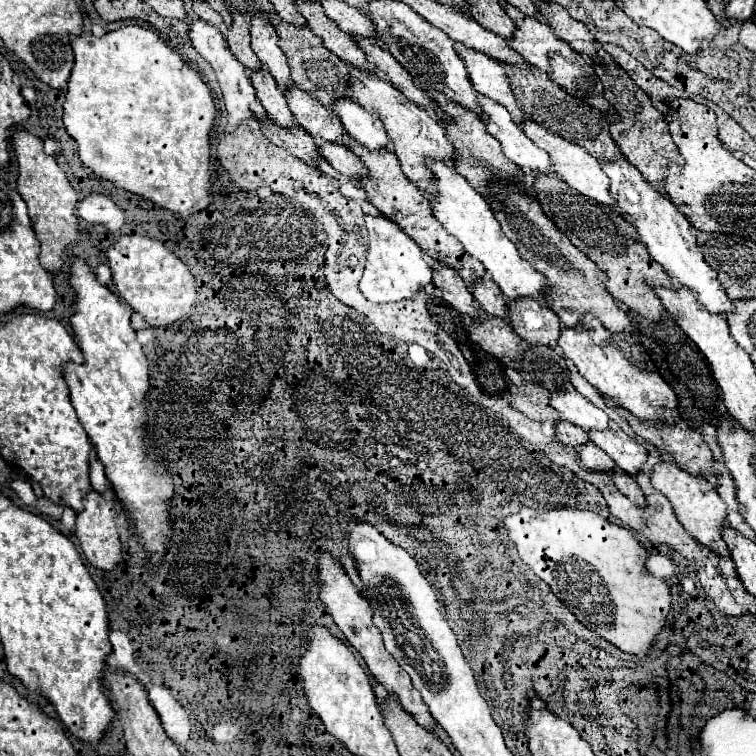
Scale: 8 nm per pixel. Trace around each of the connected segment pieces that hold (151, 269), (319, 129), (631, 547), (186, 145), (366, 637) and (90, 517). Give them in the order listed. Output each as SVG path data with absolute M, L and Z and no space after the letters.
M140 234L122 236L108 248L108 264L118 294L140 312L150 326L170 326L190 312L196 298L194 276L188 272L186 264L158 240Z
M290 86L284 92L284 98L288 102L288 108L292 110L296 122L312 136L326 142L338 142L342 144L342 122L338 120L338 114L326 106L322 106L310 92L300 90L298 86Z
M524 508L508 516L504 520L504 526L510 540L516 544L520 558L534 570L536 576L540 576L552 588L552 592L568 606L568 610L578 618L578 622L594 630L600 638L614 644L622 652L634 654L638 658L650 654L650 648L656 642L656 634L662 632L666 614L670 612L672 594L670 586L664 580L652 576L646 570L648 552L630 530L626 530L624 526L610 524L594 512L574 508L560 508L548 512Z
M130 24L126 28L108 32L102 38L96 38L88 32L84 32L82 36L74 36L72 40L72 50L74 50L74 68L72 68L72 76L68 82L68 90L66 90L66 100L64 100L64 126L66 132L78 142L78 152L80 152L80 160L84 162L84 166L88 166L96 176L110 180L112 184L116 184L118 188L124 188L132 194L144 196L148 200L152 200L156 206L166 208L170 212L180 212L182 216L192 216L200 210L206 210L212 202L212 182L210 182L210 130L214 126L214 118L216 118L216 108L210 96L210 88L202 82L200 74L196 70L192 70L178 52L174 52L154 30L150 28L142 28L136 24Z
M322 554L320 556L320 600L328 606L336 626L344 632L346 640L358 650L358 654L364 658L368 670L372 672L374 680L386 688L388 696L396 696L400 706L410 714L414 716L414 720L426 728L428 732L432 732L434 736L438 736L438 728L436 728L436 722L434 718L430 716L430 710L426 708L426 704L422 704L422 696L418 696L418 692L414 690L412 682L410 682L410 676L398 666L398 662L386 652L384 648L384 642L382 642L382 632L378 632L378 628L374 626L372 622L372 612L370 612L370 604L358 594L358 590L354 588L354 584L350 582L348 574L344 572L344 568L340 568L332 556L328 554Z
M88 492L84 512L76 516L76 536L86 560L100 570L114 570L120 562L120 536L116 528L114 502L106 502L98 492Z

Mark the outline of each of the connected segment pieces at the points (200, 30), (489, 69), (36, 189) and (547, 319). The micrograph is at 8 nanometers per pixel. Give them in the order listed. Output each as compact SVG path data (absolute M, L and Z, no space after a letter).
M194 20L194 22L190 24L188 36L190 36L192 46L208 60L208 64L212 66L212 70L214 70L216 76L218 76L218 82L220 82L220 88L222 88L222 94L224 94L224 104L226 104L226 110L228 110L226 132L232 132L242 120L246 120L246 118L252 116L250 104L256 102L256 92L254 92L254 88L252 88L252 82L250 82L248 74L246 74L246 68L230 54L228 46L226 46L226 40L224 40L224 36L220 34L220 30L214 28L214 26L210 26L208 22L204 22L204 20Z
M458 46L458 56L466 64L468 78L472 82L474 90L492 98L494 102L502 104L512 114L512 120L516 124L520 124L524 120L524 112L520 110L518 102L516 102L516 96L510 88L508 76L502 70L502 66L496 60L492 60L490 56L482 54L478 50L472 50L472 48L464 48L464 46Z
M16 132L12 138L12 144L14 144L18 170L20 170L18 192L28 206L28 214L32 218L36 236L42 244L40 264L46 270L50 270L50 274L58 274L62 272L62 266L64 266L64 250L70 244L76 244L80 240L78 216L76 216L78 192L70 186L70 182L66 180L66 174L60 170L56 160L44 154L44 142L40 138L36 138L30 132Z
M522 298L508 302L508 324L520 338L548 346L556 342L562 330L558 316L534 298Z

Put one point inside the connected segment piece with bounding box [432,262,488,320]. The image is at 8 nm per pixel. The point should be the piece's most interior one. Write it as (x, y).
(453, 288)

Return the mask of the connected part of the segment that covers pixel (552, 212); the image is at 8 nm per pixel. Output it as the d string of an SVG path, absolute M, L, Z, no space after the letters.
M534 172L534 190L536 198L544 210L544 214L558 226L560 232L564 232L570 242L582 250L596 266L606 272L606 290L620 302L624 302L632 312L648 318L648 320L662 320L666 316L662 302L652 292L648 284L660 284L666 288L672 288L668 274L662 266L658 266L650 254L646 252L646 246L638 242L638 234L634 228L612 208L606 208L580 192L574 192L564 180L560 180L556 174L542 174Z

